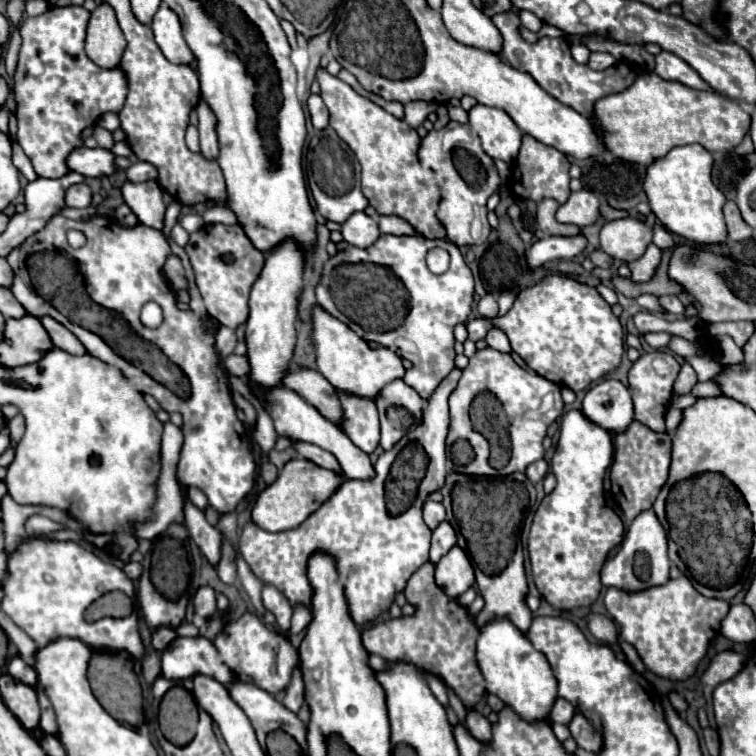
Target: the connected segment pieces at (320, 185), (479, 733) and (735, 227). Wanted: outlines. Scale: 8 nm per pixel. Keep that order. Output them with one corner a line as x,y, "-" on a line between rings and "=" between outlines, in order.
325,134
315,148
309,148
309,160
311,162
307,170
307,182
321,216
343,224
353,212
365,210
369,206
369,200
365,200
365,194
361,192
359,162
347,154
335,134
=
467,710
465,724
467,724
467,730
477,740
481,740
481,742
489,742
491,740
491,724
489,724
489,720
483,714
479,714
475,710
=
727,202
723,206
723,214
725,214
725,222
727,222
727,236
731,240
741,242
741,240
751,238
753,228
745,220
741,220
741,214
739,214
739,208
735,202

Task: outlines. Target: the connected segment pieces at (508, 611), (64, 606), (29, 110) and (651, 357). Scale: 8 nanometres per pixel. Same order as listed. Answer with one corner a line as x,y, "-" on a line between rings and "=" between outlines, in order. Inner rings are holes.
517,548
513,560
509,562
509,566
501,574
487,576
477,568
475,578
477,578
479,594
485,598
485,608
475,616
475,624
481,626
481,624
489,622
491,618
501,618
503,616
503,618
509,618
521,632
527,632
533,616
531,616
531,610
525,602
529,586
527,586
527,576
525,576
525,566
523,566
523,548
=
29,538
29,540
21,542
15,552
9,554
9,564
7,566
9,566
9,574
7,574
5,582
3,582
5,596
1,600
1,610
27,636
31,636
37,646
45,646
49,640
59,638
59,636
73,636
73,638
83,640
87,646
91,646
95,650
127,650
135,658
143,656
143,644
141,644
139,630
137,630
137,620
139,620
137,612
133,612
127,618
105,618
105,620
99,620
99,622
87,622
83,618
83,612
89,606
89,602
97,600
105,592
123,590
127,596
135,596
133,582
115,564
97,558
95,554
87,552
77,542
57,542
57,540
=
51,6
45,14
35,16
35,18
25,18
21,22
21,50
19,50
19,64
13,76
13,92
15,92
15,102
17,102
17,122
19,122
19,132
17,132
17,142
29,156
29,160
35,166
35,172
43,178
61,178
63,174
69,172
65,158
71,150
81,146
81,132
83,128
93,126
101,114
105,112
119,112
125,104
127,96
127,84
125,84
125,74
121,68
115,70
105,70
99,68
95,62
91,62
85,56
83,42
85,42
85,28
89,22
89,12
83,6
-
39,60
41,68
29,66
29,62
=
663,350
641,354
639,360
629,370
629,390
635,404
635,420
649,426
655,432
665,432
665,412
669,408
669,398
673,394
673,384
681,370
679,360

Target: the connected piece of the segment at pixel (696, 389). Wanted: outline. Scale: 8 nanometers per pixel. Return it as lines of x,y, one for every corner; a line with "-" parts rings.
709,380
709,382
697,382
693,386
691,394
697,396
697,398
701,398
701,396
721,396
721,390
713,380

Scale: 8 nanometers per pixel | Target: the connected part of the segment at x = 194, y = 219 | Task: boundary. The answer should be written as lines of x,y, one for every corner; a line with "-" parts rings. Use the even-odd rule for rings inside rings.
189,212
189,214
185,214
185,216
179,220
179,224
181,224
187,232
195,232
195,230
199,230
205,222
203,222
201,214
197,214
197,212

